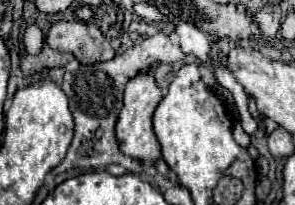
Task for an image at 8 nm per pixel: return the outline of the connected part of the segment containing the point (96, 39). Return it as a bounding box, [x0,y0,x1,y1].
[45,19,115,65]

